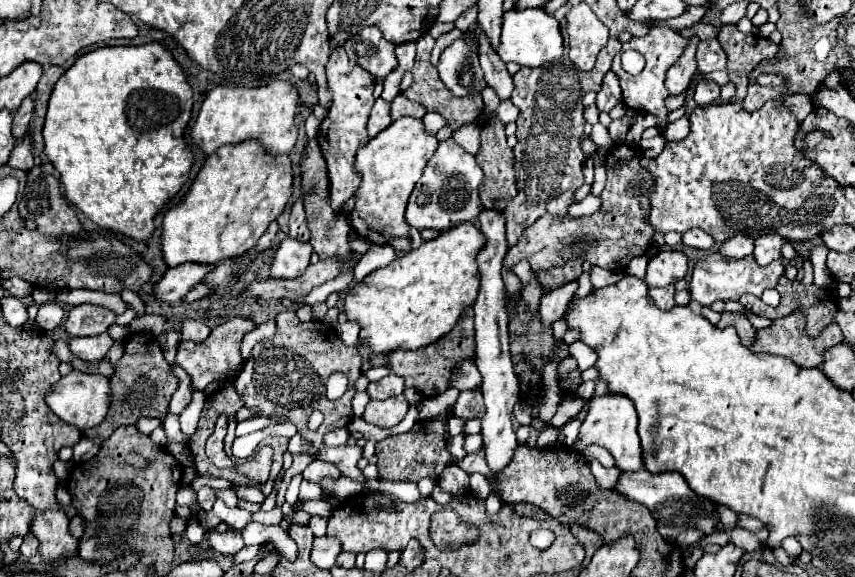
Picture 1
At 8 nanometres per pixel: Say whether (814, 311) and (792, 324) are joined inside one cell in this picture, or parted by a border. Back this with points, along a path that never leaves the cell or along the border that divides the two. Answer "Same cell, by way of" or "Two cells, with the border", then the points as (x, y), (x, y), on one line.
Two cells, with the border (772, 321), (801, 311), (806, 317), (805, 331), (813, 337), (819, 335), (827, 325), (836, 324)

